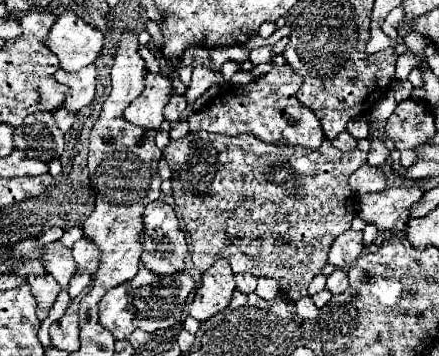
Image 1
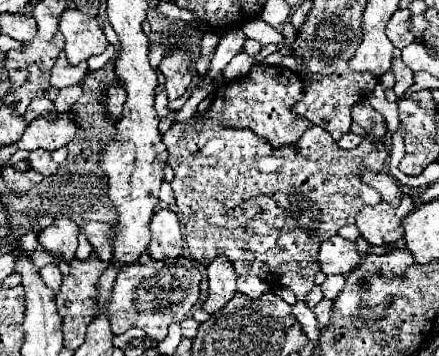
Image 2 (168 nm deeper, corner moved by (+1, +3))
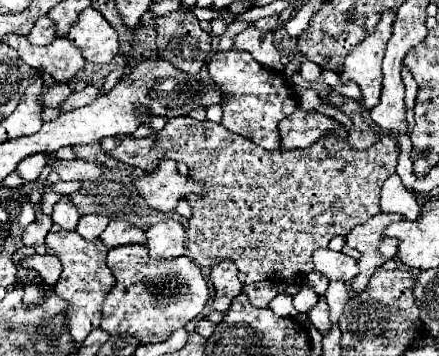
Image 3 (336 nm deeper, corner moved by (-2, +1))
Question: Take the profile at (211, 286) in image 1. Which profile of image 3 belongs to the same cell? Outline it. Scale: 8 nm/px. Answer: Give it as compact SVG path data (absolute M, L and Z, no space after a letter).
M222 260L214 264L210 280L214 284L214 308L218 312L226 312L232 300L242 292L242 282L238 280L238 268L232 260Z

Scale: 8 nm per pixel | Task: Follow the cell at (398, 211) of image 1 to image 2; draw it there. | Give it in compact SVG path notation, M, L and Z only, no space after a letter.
M403 194L397 206L381 200L377 206L365 206L357 214L357 228L371 246L387 246L403 236L401 220L413 212L415 204L409 194Z

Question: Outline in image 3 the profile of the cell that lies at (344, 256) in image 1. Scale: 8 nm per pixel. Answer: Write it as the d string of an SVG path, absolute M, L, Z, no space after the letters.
M318 248L314 252L314 264L316 264L316 270L322 272L328 280L350 282L360 272L354 258L350 258L342 252L332 252L330 248Z

